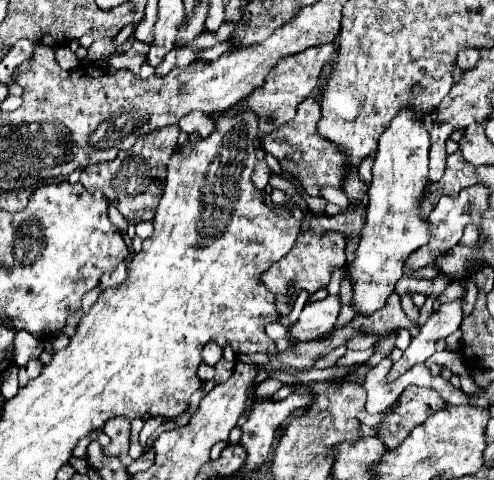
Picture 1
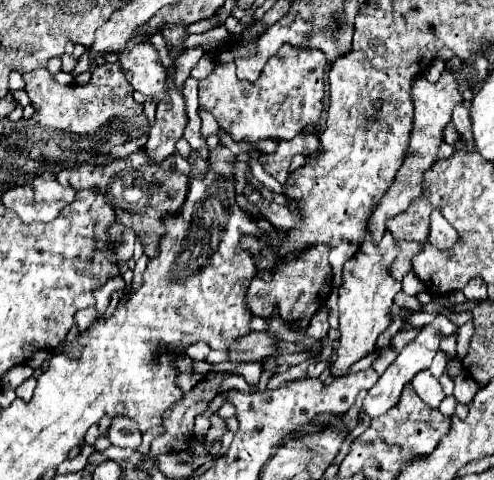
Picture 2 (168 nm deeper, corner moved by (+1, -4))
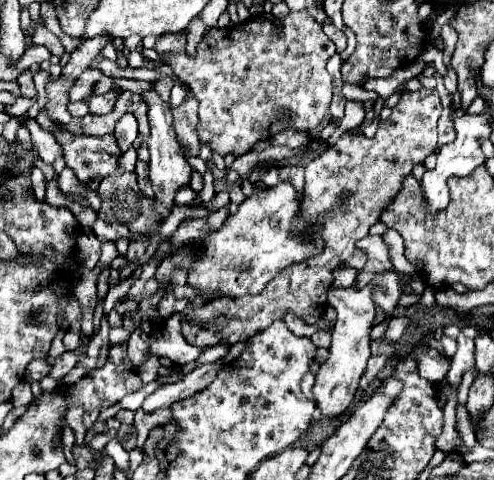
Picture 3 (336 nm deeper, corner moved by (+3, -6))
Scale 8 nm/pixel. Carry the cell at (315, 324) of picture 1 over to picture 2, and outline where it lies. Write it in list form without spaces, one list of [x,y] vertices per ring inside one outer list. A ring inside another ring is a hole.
[[[250,332],[248,336],[242,336],[242,340],[236,340],[228,348],[228,360],[230,362],[260,362],[272,352],[276,352],[276,346],[268,334]]]

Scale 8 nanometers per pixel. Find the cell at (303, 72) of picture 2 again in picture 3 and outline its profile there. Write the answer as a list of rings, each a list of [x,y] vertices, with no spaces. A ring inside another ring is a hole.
[[[304,10],[302,12],[290,12],[286,18],[282,18],[282,26],[276,26],[274,24],[274,16],[272,14],[260,14],[260,16],[254,16],[254,18],[250,18],[250,20],[246,20],[244,24],[238,24],[238,26],[228,26],[228,28],[216,28],[216,30],[208,30],[206,34],[204,34],[204,40],[198,44],[198,48],[196,48],[196,58],[188,58],[186,56],[186,34],[184,32],[178,32],[178,34],[164,34],[160,40],[158,40],[158,44],[154,46],[160,54],[164,54],[168,60],[168,64],[172,66],[172,70],[180,76],[180,80],[184,80],[188,86],[190,86],[190,90],[194,92],[194,98],[198,100],[198,104],[200,104],[200,108],[198,108],[198,136],[200,136],[200,140],[204,140],[204,142],[208,142],[210,144],[210,148],[212,150],[216,150],[220,156],[224,156],[224,154],[236,154],[236,156],[240,156],[240,154],[246,154],[256,142],[262,142],[262,140],[270,140],[274,134],[278,134],[278,132],[282,132],[282,130],[298,130],[298,132],[306,132],[306,130],[314,130],[324,118],[326,118],[326,114],[328,114],[328,108],[330,108],[330,102],[332,102],[332,76],[328,74],[328,70],[326,70],[326,60],[330,58],[330,56],[334,56],[334,52],[336,52],[336,46],[334,46],[334,42],[322,32],[322,28],[318,26],[318,22],[316,22],[316,18],[308,18],[308,14],[304,14]]]

